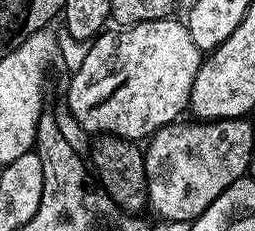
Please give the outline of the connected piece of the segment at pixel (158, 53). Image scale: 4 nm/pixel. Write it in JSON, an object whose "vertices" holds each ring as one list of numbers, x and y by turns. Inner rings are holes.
{"vertices":[[175,16,114,29,100,33,87,46,81,68,70,75,66,109,88,132,147,140,190,107,193,80,205,54,189,36,186,21,178,22]]}

